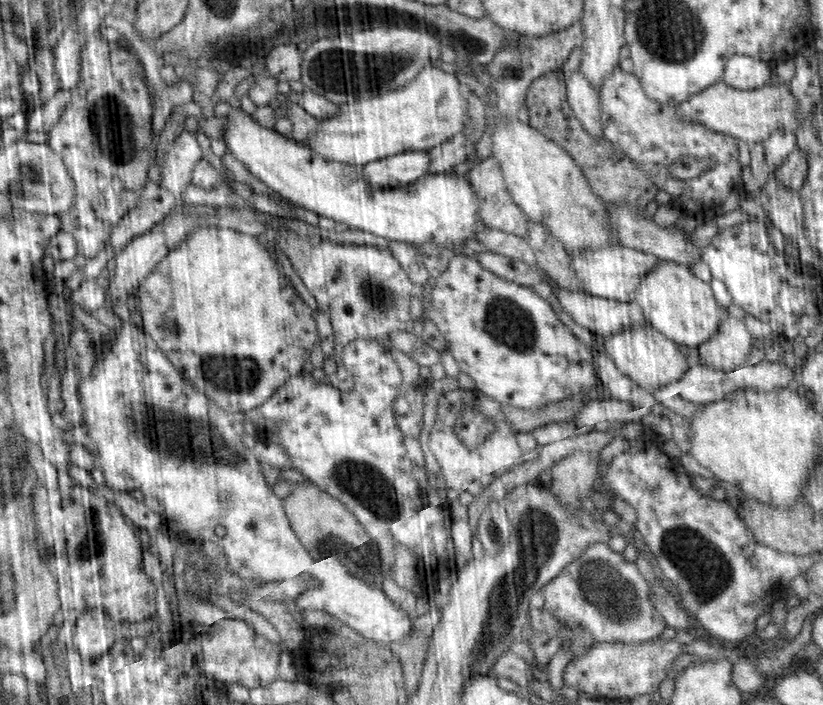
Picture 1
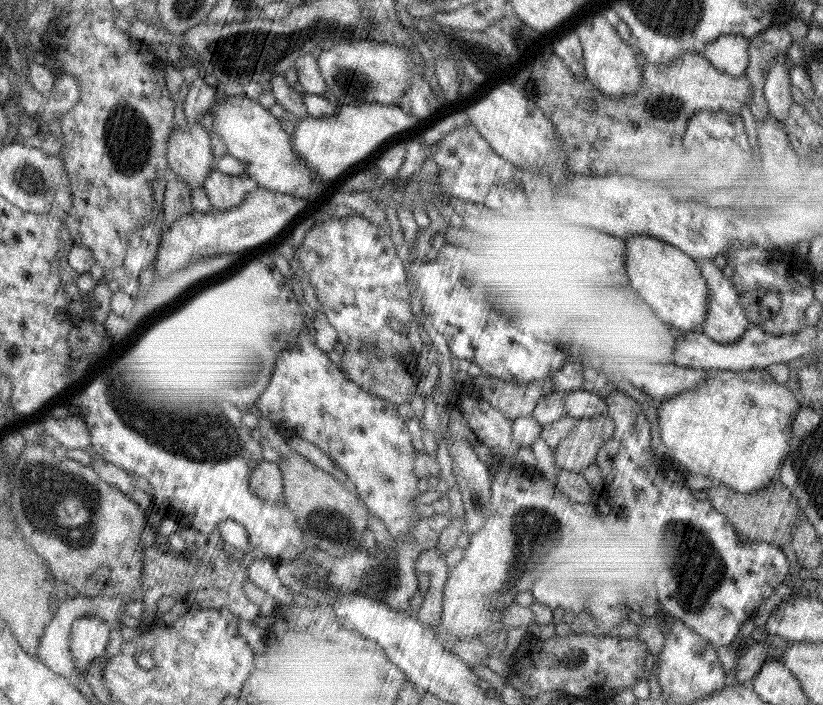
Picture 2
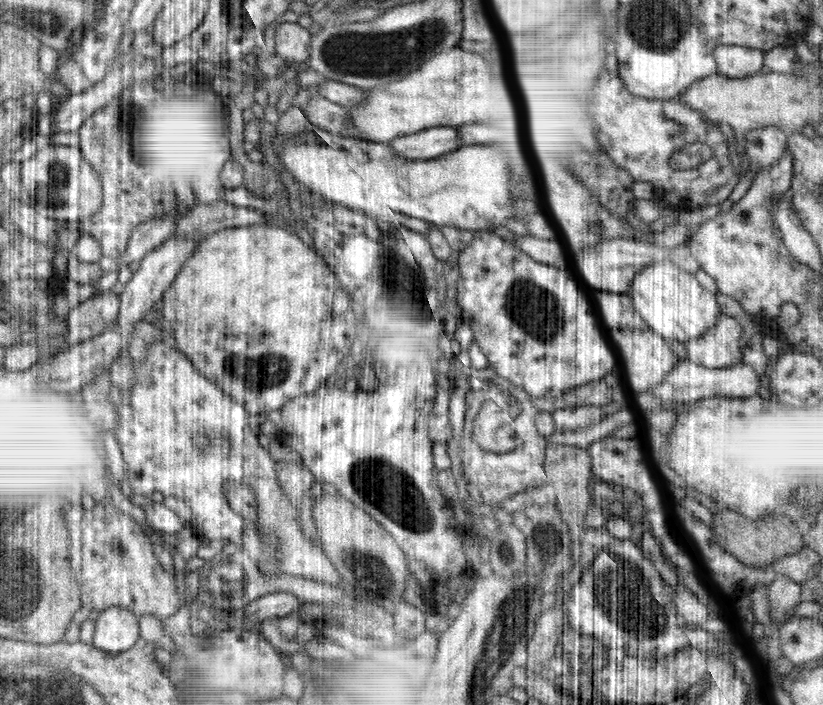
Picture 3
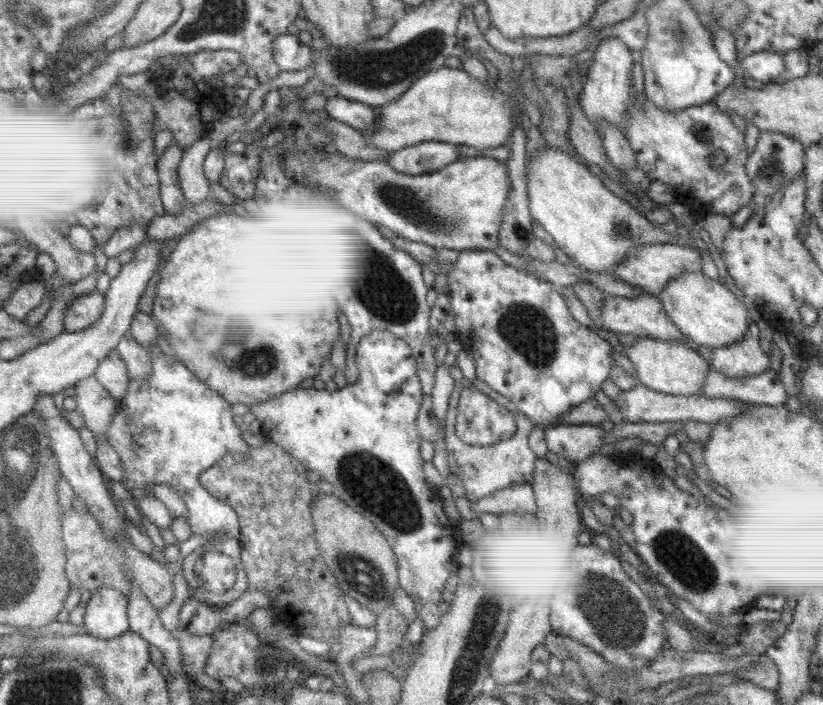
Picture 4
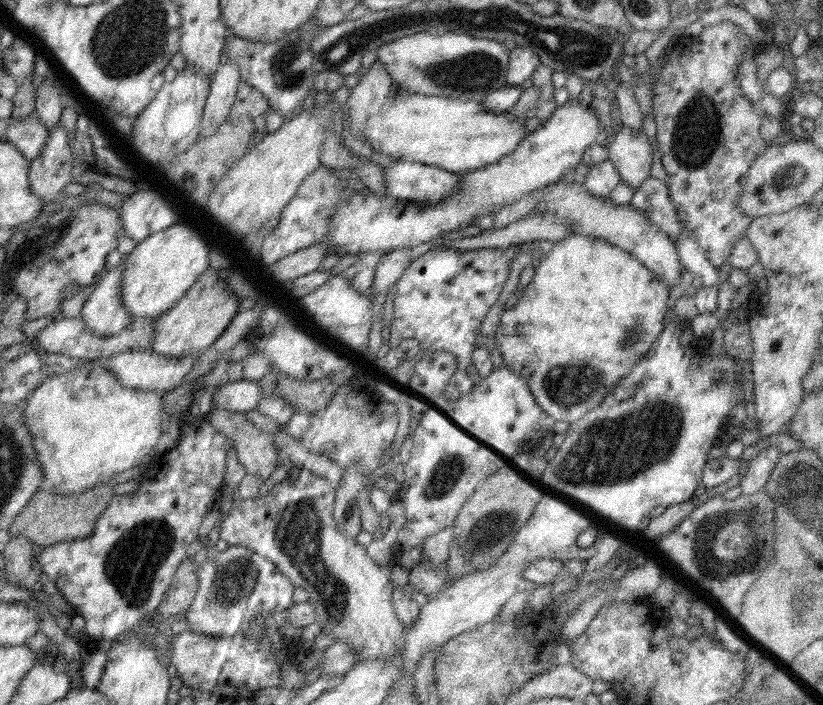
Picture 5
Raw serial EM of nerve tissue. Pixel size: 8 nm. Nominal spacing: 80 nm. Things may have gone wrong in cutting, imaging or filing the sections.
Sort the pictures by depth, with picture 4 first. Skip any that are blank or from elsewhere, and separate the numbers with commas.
4, 3, 1, 5, 2

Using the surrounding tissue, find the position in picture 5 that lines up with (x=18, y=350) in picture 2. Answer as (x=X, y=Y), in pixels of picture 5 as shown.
(x=803, y=349)

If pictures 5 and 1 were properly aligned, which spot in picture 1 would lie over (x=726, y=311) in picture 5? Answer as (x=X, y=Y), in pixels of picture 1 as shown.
(x=74, y=300)

